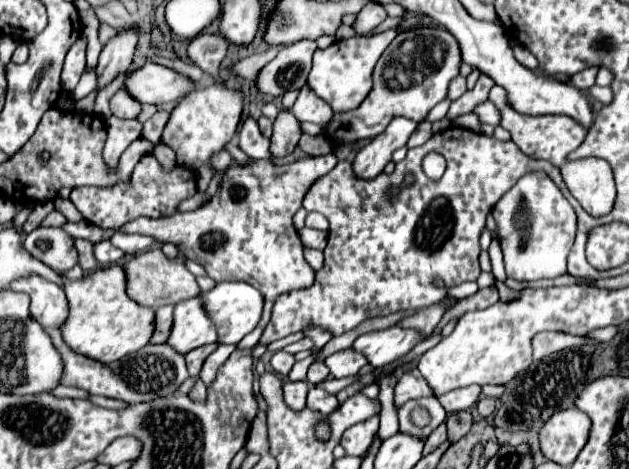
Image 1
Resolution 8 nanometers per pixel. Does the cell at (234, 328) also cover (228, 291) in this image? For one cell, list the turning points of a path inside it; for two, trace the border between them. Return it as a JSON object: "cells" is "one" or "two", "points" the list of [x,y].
{"cells":"one","points":[[232,310]]}

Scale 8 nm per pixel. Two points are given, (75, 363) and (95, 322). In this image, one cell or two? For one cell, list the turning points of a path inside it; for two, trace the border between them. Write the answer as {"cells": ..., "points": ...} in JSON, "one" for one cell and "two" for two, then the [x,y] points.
{"cells":"two","points":[[60,328],[63,340],[69,348],[73,349],[73,352],[93,360],[98,360],[99,362],[104,362],[105,364],[120,360],[145,346]]}

